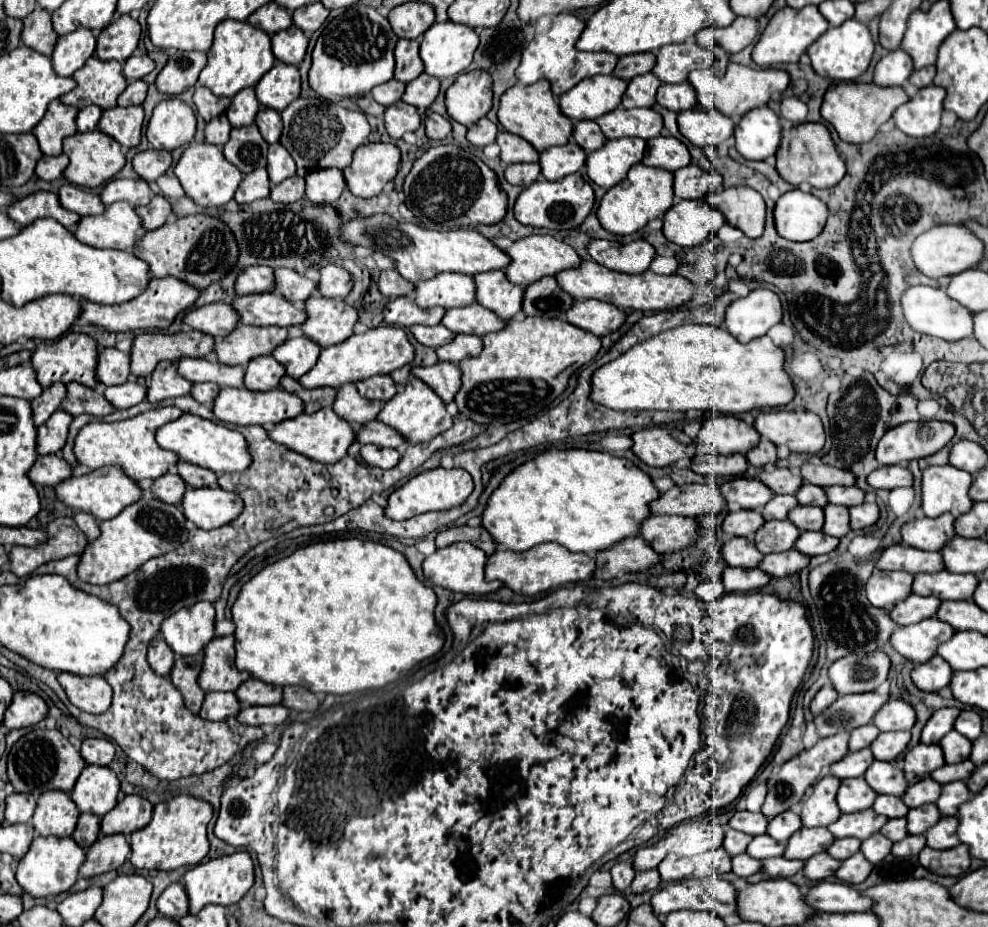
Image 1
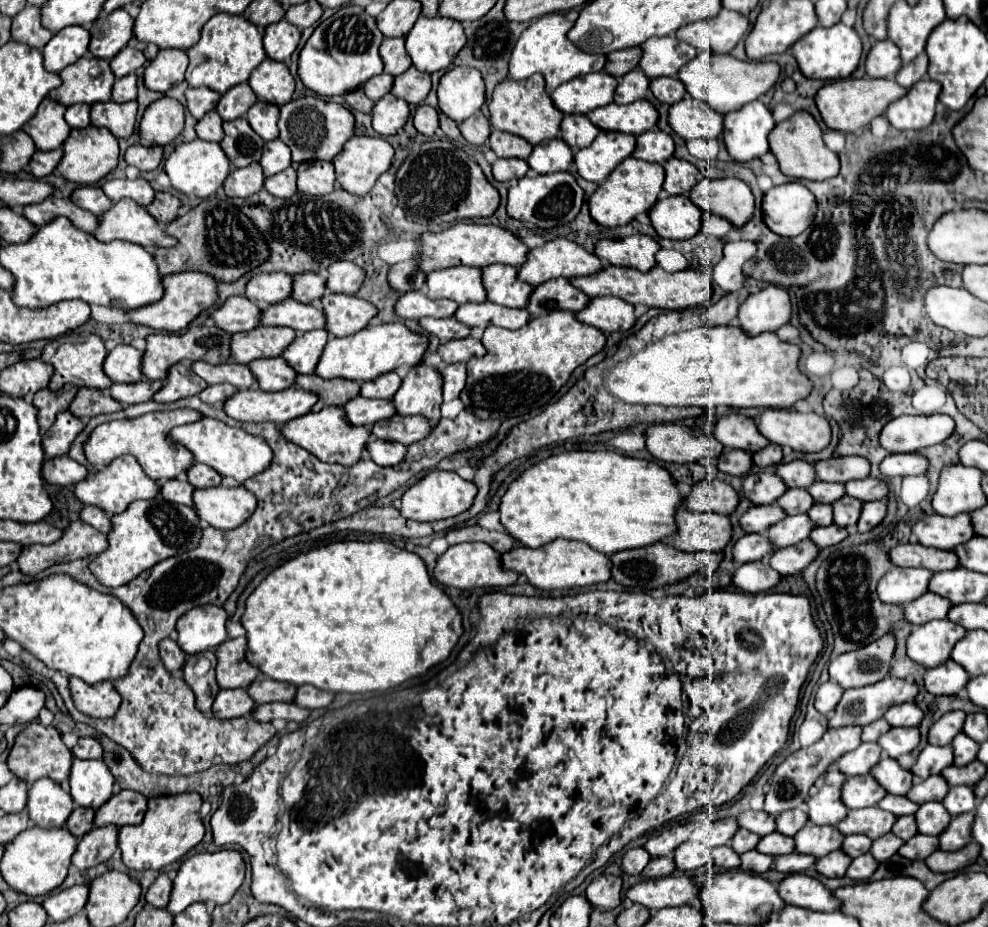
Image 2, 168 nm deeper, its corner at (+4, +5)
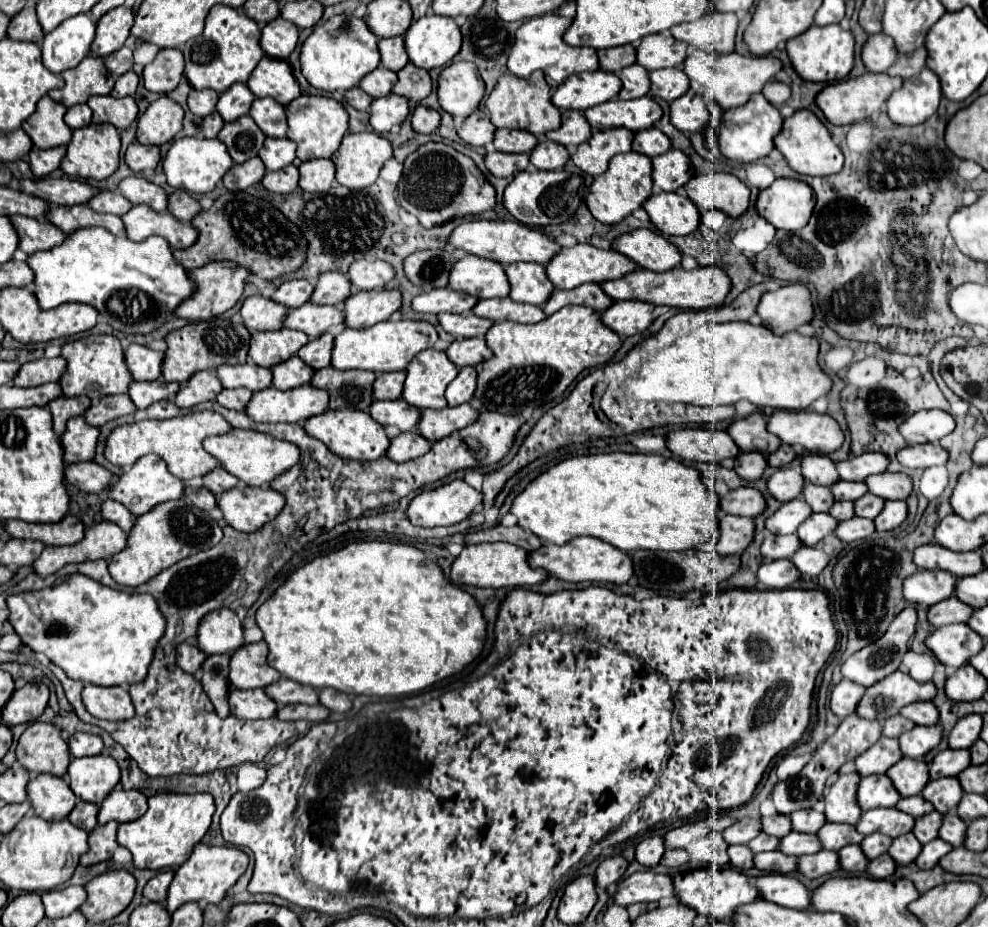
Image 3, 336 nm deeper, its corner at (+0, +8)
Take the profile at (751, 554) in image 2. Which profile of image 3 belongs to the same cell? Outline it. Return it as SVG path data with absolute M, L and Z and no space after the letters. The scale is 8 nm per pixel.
M768 535L762 543L762 555L766 561L776 561L776 559L790 559L796 549L802 547L802 541L798 541L796 535Z

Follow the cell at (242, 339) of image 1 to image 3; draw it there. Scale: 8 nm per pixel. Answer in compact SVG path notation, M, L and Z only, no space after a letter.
M286 327L278 331L256 331L252 333L248 355L260 367L274 367L296 355L306 343L308 337L302 331L292 331Z

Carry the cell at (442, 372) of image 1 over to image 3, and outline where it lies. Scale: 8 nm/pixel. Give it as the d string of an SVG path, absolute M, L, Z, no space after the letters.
M464 367L460 369L458 377L446 387L446 399L450 407L468 403L474 397L476 391L476 369L474 367Z

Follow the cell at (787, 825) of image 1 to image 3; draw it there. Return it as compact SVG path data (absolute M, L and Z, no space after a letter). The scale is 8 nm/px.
M814 809L796 811L790 815L790 819L792 819L794 831L800 831L800 833L818 833L820 827L826 823L824 813L818 813Z

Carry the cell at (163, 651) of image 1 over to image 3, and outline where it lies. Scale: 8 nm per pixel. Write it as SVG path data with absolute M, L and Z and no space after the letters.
M182 643L178 645L178 665L186 671L186 673L198 673L200 665L204 663L204 659L208 657L206 653L202 653L196 645L190 645L190 643Z

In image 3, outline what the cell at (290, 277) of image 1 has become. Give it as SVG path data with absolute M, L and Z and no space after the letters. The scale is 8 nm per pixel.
M322 273L316 289L312 293L312 303L316 305L338 305L352 295L352 283L342 273Z

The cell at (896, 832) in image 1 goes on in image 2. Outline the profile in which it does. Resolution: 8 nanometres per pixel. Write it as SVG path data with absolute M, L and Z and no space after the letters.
M900 816L900 818L896 820L896 824L892 826L892 834L900 836L902 840L908 840L908 838L912 838L914 834L918 834L914 816Z

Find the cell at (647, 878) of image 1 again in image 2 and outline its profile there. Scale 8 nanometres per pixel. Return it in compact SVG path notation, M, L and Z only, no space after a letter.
M652 858L648 862L648 866L644 868L642 876L644 878L660 878L660 876L668 876L672 872L674 872L672 858Z

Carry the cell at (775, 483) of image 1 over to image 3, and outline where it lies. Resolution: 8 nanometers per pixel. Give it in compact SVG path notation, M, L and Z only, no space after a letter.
M810 453L802 457L802 475L806 481L814 485L834 485L836 481L840 481L834 461L818 453Z

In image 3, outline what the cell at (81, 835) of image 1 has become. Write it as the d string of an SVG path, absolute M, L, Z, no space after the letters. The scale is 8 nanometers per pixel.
M78 801L76 807L72 809L72 813L68 815L68 819L74 825L78 825L80 829L84 829L86 833L90 833L96 827L96 815L98 815L98 807L94 803Z

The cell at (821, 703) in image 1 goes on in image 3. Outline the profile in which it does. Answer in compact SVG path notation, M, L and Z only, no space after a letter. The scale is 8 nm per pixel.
M842 679L834 689L832 689L832 697L830 697L830 709L838 715L838 717L848 717L852 713L856 713L856 705L860 703L860 697L864 695L866 687L856 685L848 679Z

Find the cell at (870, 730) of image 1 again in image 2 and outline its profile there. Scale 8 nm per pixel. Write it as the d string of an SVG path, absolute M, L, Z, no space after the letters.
M880 718L872 724L866 724L862 728L862 742L876 742L884 732L888 732L888 728L890 728L890 724L884 718Z

